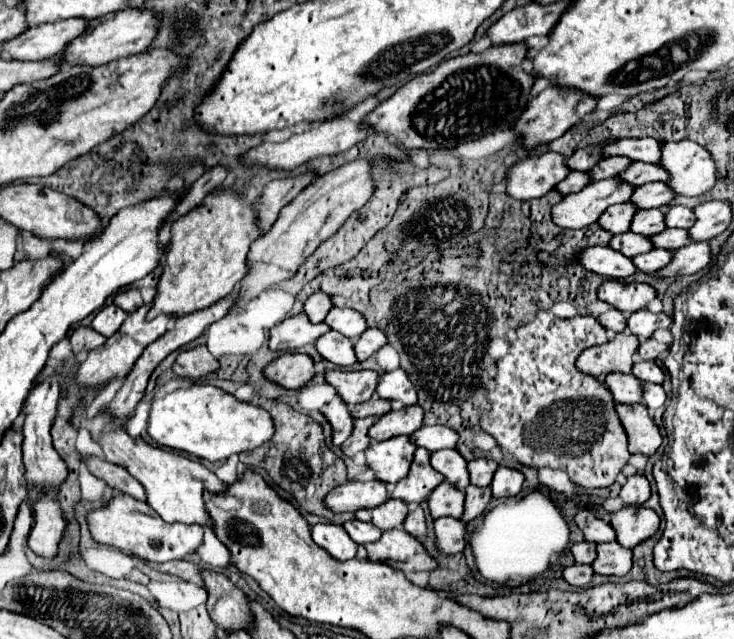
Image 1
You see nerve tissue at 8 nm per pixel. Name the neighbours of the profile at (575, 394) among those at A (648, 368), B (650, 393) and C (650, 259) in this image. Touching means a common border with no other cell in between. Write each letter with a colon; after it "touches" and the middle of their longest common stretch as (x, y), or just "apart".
A: apart
B: apart
C: apart

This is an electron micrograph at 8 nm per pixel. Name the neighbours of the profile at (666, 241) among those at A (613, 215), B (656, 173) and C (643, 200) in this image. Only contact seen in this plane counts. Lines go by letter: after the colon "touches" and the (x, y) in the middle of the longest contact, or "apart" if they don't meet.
A: apart
B: apart
C: apart

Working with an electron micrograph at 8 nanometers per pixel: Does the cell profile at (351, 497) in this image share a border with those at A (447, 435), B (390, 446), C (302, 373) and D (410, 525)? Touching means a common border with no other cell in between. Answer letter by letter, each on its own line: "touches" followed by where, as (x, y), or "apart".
A: apart
B: touches (380, 482)
C: apart
D: apart

